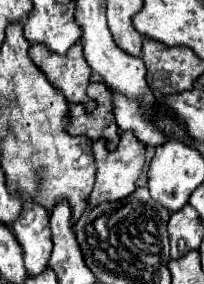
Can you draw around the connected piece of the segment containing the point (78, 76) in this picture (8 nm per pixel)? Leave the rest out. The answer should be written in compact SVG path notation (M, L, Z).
M32 44L30 58L44 72L48 82L66 96L70 104L84 104L88 110L96 108L96 102L86 96L92 70L82 56L80 44L74 44L62 56L50 52L44 44Z

